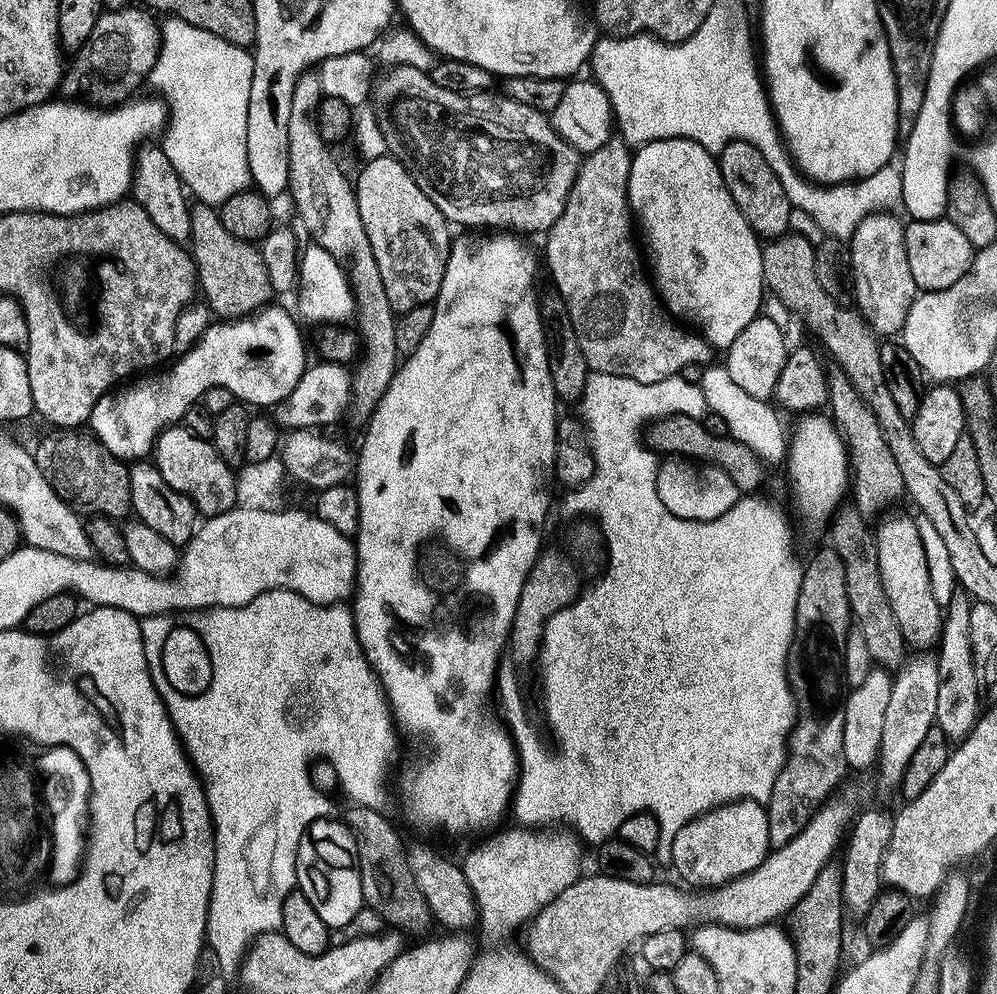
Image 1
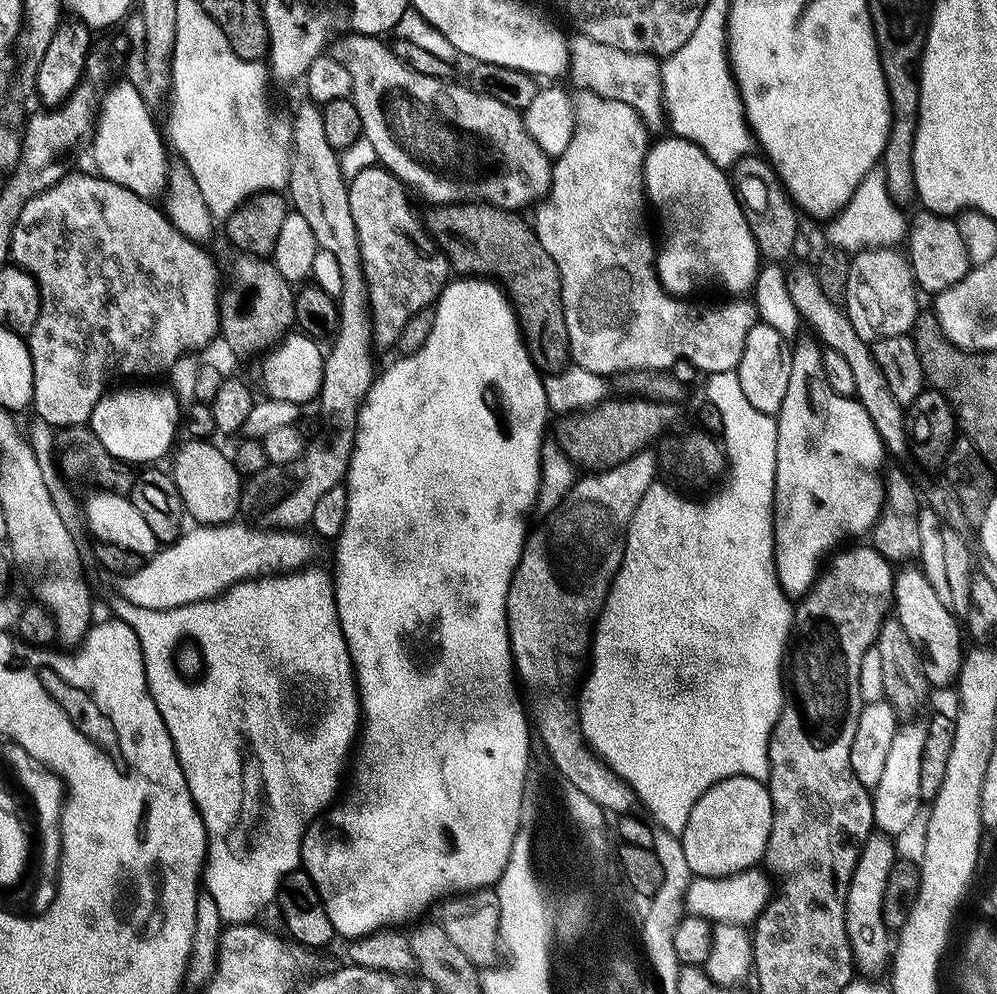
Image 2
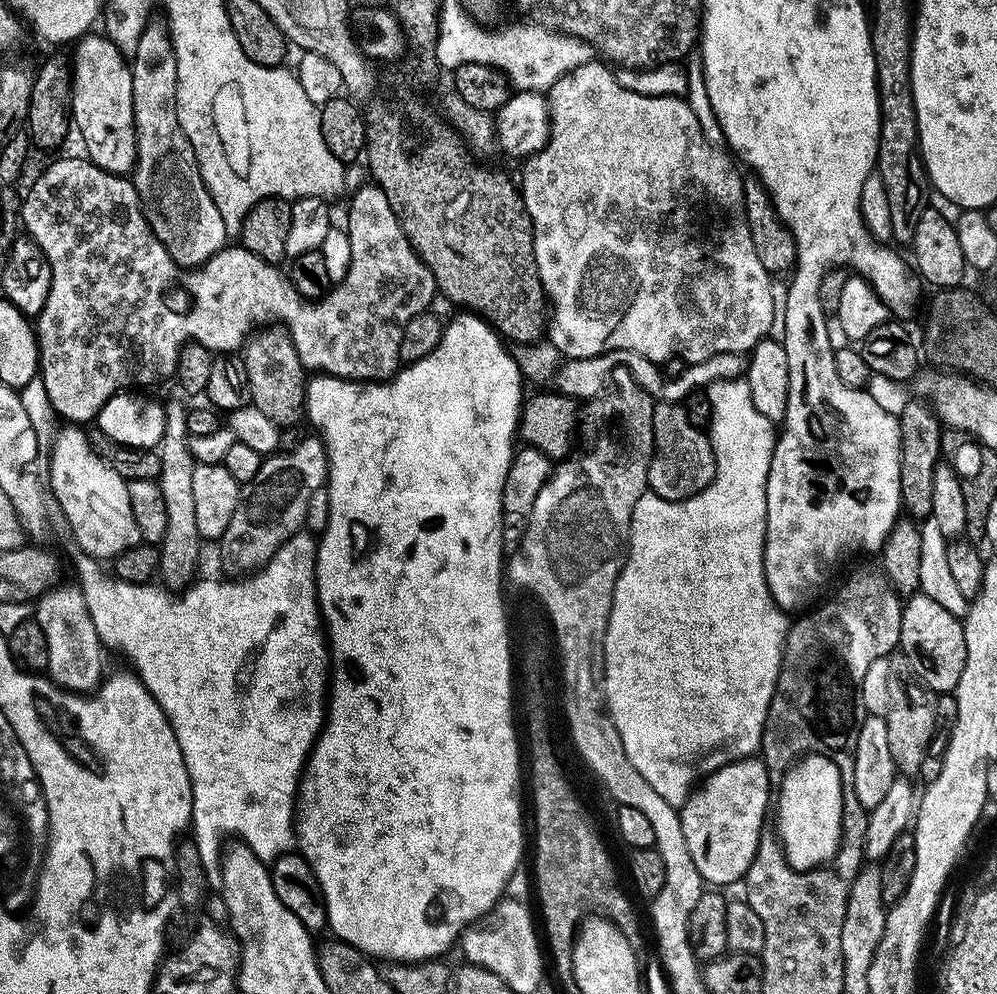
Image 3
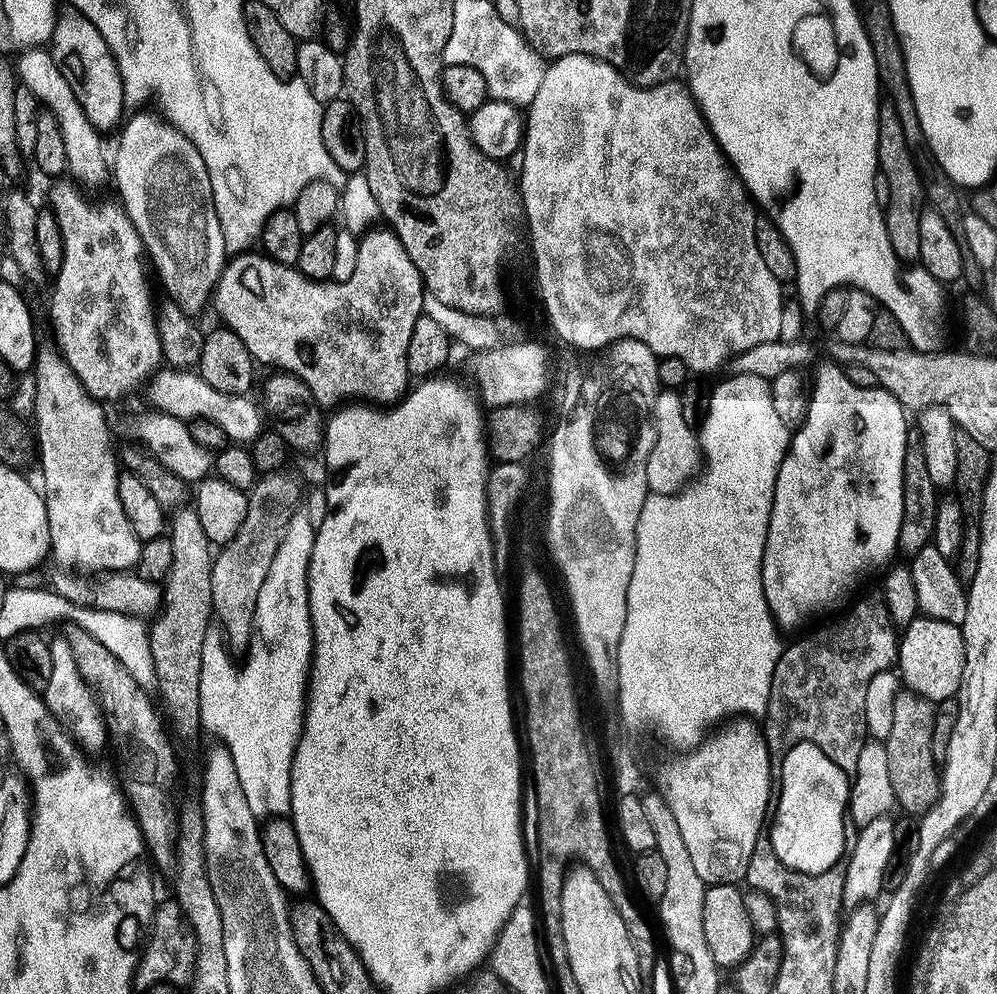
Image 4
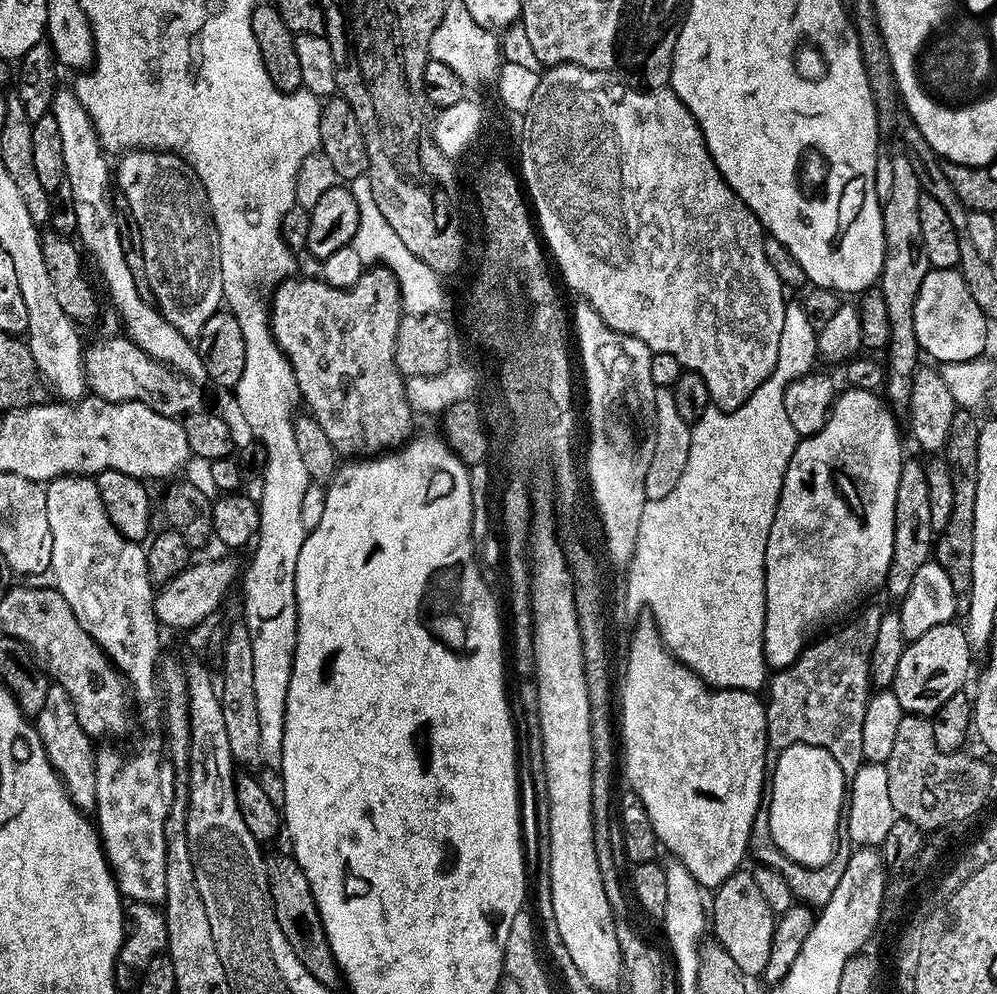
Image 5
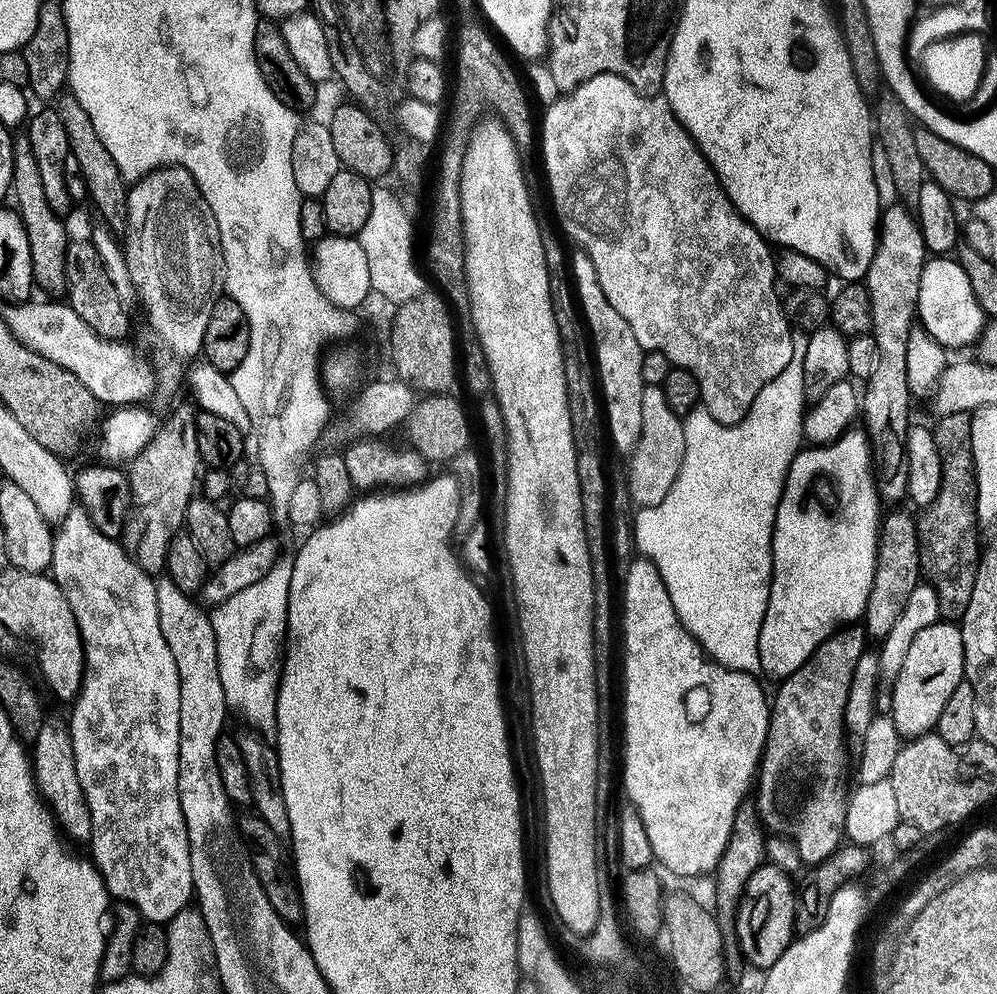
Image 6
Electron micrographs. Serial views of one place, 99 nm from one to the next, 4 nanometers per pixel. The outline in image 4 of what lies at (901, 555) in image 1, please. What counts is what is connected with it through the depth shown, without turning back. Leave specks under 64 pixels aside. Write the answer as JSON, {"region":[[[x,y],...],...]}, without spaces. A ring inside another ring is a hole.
{"region":[[[918,615],[899,637],[898,675],[907,691],[922,698],[933,702],[953,699],[959,693],[964,677],[964,634],[961,625]]]}

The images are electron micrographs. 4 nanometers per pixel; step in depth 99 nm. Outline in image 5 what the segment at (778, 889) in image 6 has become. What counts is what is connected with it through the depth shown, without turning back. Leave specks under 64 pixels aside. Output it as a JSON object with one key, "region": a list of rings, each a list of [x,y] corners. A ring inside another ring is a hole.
{"region":[[[741,870],[734,873],[730,878],[726,878],[726,882],[722,882],[711,893],[710,896],[710,932],[714,935],[715,943],[721,944],[726,950],[726,954],[730,954],[730,958],[734,958],[734,963],[738,966],[738,970],[742,970],[742,974],[746,978],[763,977],[766,970],[766,962],[770,959],[771,938],[776,930],[777,917],[768,907],[766,900],[762,896],[761,890],[757,883],[752,880],[751,871]],[[728,896],[728,900],[732,905],[727,908],[724,905],[724,899]],[[748,903],[752,903],[752,908]],[[728,920],[733,920],[736,924],[748,924],[751,920],[757,920],[760,928],[731,928]]]}

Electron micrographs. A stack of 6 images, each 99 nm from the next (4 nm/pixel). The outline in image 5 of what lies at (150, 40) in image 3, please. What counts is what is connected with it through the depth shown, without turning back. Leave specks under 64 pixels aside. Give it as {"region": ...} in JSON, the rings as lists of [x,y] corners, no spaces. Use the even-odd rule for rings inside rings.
{"region":[[[129,150],[123,153],[119,160],[120,169],[115,169],[114,180],[117,185],[120,183],[119,191],[128,203],[130,216],[136,219],[135,231],[143,239],[147,277],[150,278],[154,304],[175,330],[189,338],[199,337],[207,320],[221,311],[224,298],[220,243],[216,223],[212,221],[206,190],[192,165],[175,152]]]}

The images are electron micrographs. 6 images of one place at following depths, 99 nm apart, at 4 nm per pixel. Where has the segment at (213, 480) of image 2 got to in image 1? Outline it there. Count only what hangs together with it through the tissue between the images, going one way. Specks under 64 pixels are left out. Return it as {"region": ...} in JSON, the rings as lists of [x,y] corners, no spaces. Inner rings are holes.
{"region":[[[183,426],[166,428],[156,440],[154,463],[171,488],[192,500],[201,517],[217,516],[237,507],[236,472],[227,464],[221,449],[212,440],[198,438]]]}

